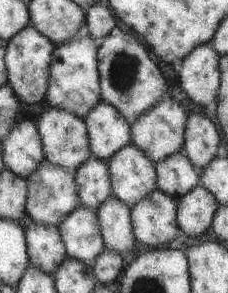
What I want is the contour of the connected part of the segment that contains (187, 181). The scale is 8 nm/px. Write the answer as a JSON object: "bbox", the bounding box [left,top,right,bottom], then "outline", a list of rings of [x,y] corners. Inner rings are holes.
{"bbox":[153,151,199,201],"outline":[[[182,151],[166,157],[153,167],[156,173],[155,188],[174,201],[199,184],[198,171]]]}

